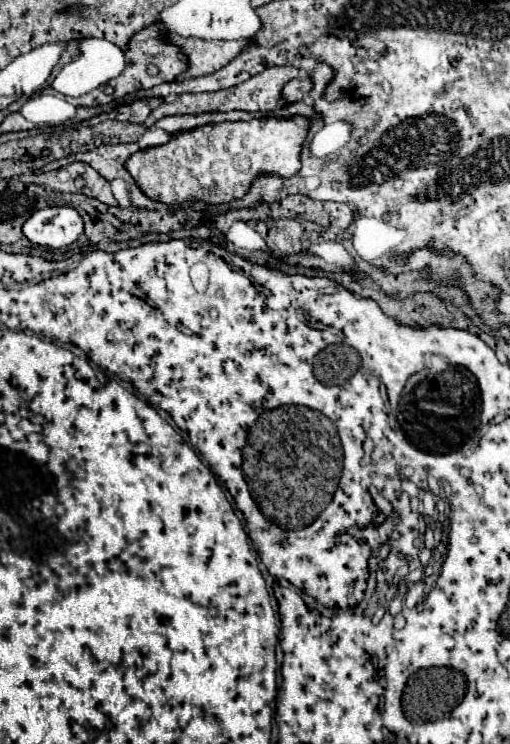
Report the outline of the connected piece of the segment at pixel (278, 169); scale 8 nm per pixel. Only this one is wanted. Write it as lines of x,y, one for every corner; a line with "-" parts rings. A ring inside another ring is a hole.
303,117
209,123
191,131
175,133
163,145
133,153
125,161
125,169
147,197
165,205
177,205
183,201
225,205
233,199
243,199
253,181
261,175
295,175
301,169
299,153
307,137
307,129
309,123

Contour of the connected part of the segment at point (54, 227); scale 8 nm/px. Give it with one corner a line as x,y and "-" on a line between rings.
47,207
33,213
23,225
23,235
51,249
67,247
83,233
83,219
73,207

